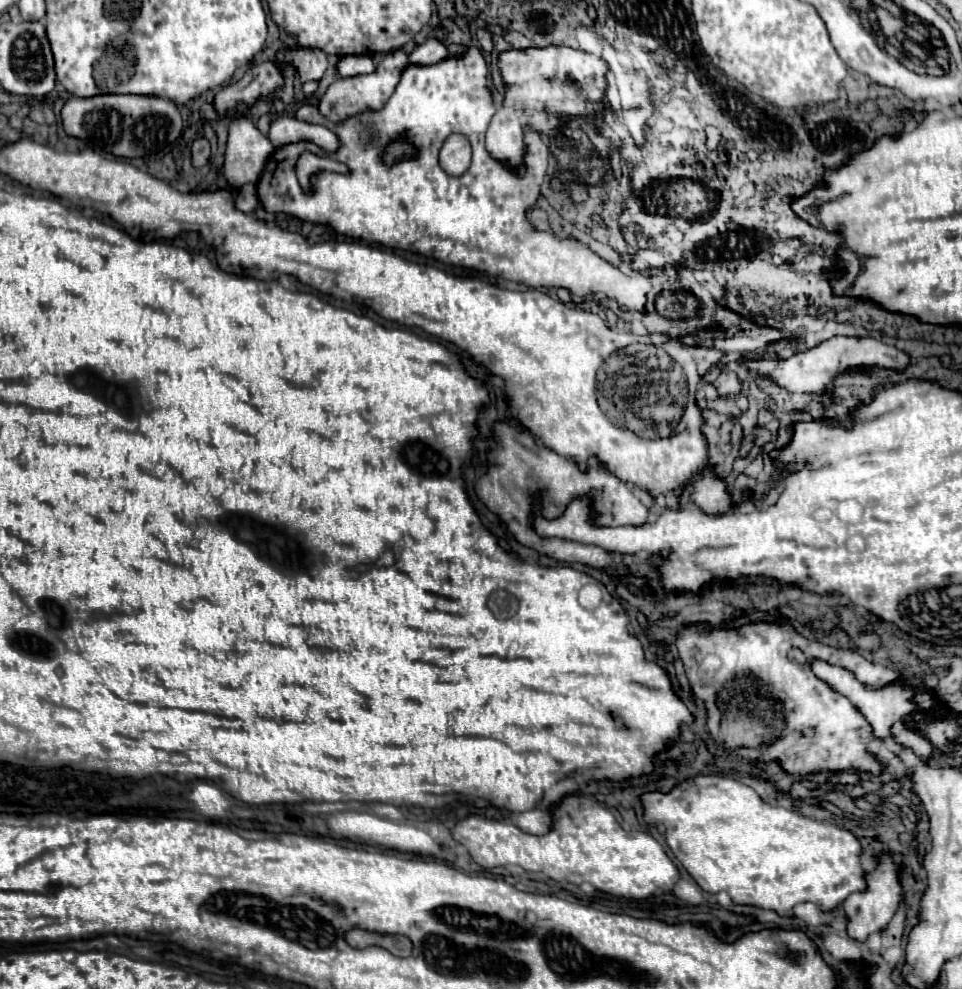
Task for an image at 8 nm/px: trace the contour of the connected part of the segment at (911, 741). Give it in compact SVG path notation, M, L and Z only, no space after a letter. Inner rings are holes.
M895 723L891 727L891 735L897 743L913 749L919 757L931 757L937 749L927 741L927 737L915 729L909 729L905 723Z

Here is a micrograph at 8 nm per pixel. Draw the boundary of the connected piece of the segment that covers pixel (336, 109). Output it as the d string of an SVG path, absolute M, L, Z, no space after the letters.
M391 51L387 53L375 67L373 73L367 73L367 75L357 75L357 77L349 77L349 79L343 79L339 77L337 81L333 81L329 85L329 89L325 91L325 95L321 97L321 103L319 103L319 111L329 119L329 121L343 121L347 119L349 115L355 115L359 111L365 111L365 109L381 109L385 105L385 101L391 97L391 93L395 91L395 85L399 81L399 75L401 71L407 67L409 59L403 51Z

